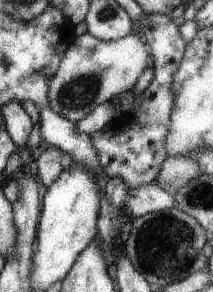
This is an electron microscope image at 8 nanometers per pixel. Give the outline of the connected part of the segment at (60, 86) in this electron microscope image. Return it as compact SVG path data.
M87 32L73 36L65 57L58 63L53 77L47 86L46 96L51 111L65 119L78 122L100 103L111 101L120 93L133 87L139 74L145 69L145 59L149 54L147 44L135 34L104 42L95 39Z

